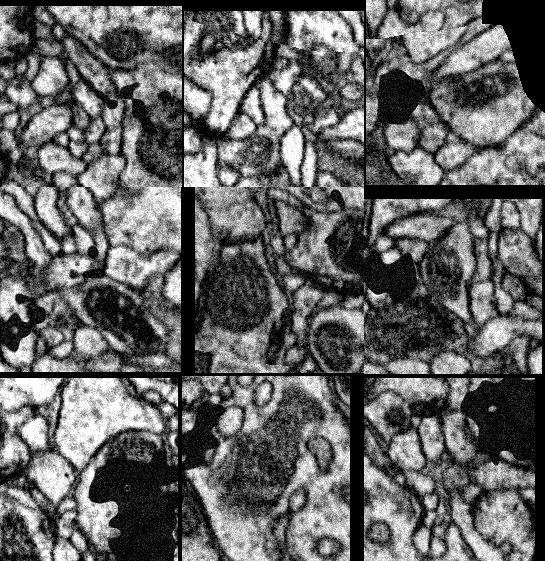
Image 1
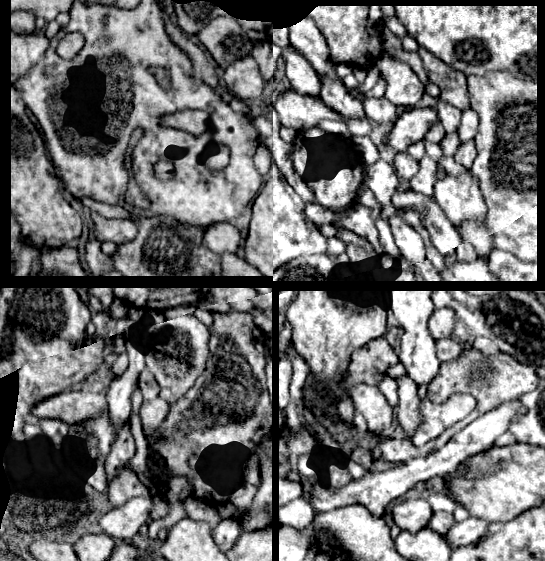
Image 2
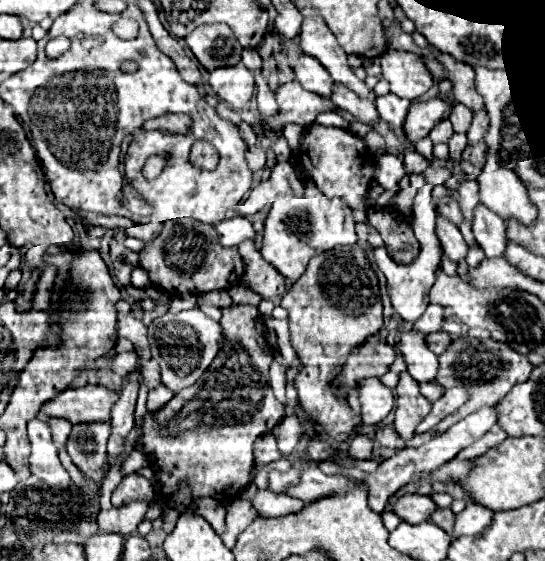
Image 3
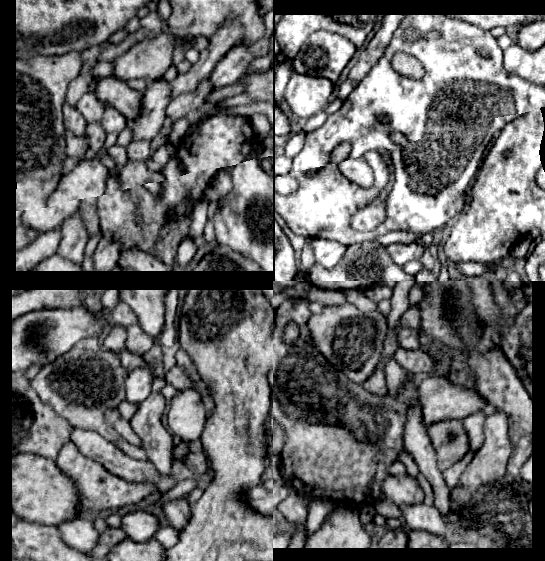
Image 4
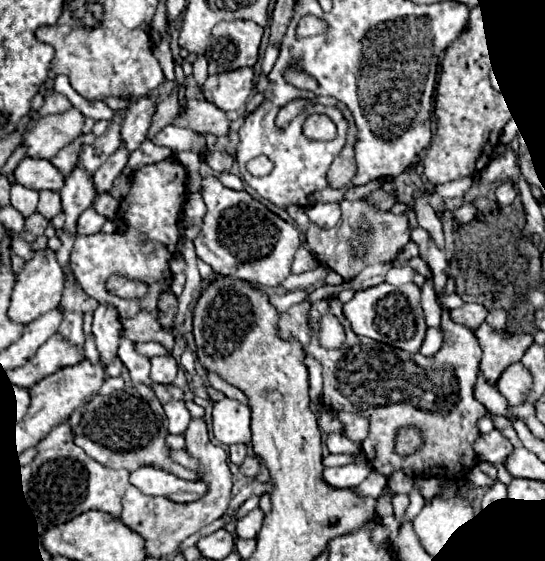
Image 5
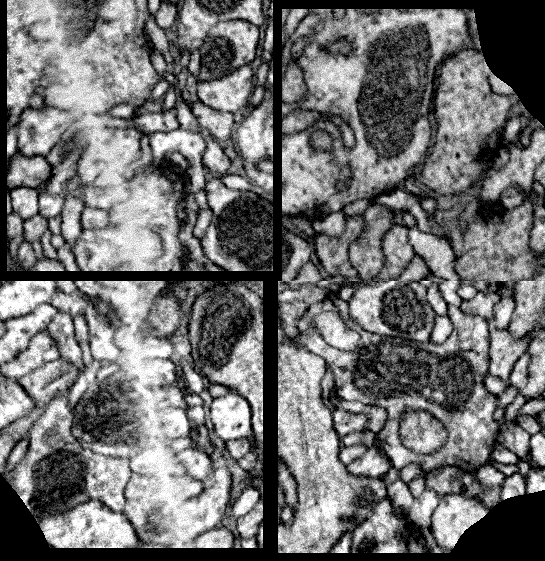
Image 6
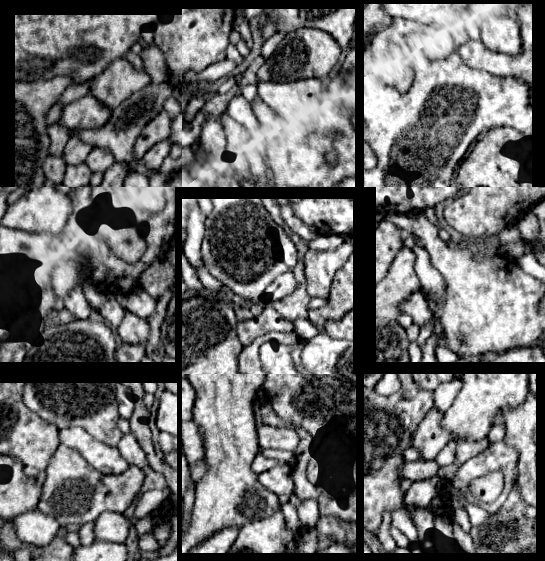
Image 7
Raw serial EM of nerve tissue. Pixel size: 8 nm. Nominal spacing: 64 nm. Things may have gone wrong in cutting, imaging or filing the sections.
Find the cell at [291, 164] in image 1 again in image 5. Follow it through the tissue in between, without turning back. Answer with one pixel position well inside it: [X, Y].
[375, 483]

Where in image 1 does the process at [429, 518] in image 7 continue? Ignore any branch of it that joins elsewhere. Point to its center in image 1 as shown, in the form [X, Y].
[483, 301]

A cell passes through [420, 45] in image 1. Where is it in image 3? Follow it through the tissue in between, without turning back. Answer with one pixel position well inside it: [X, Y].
[452, 400]

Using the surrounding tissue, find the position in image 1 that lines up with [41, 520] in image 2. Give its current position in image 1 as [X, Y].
[400, 344]

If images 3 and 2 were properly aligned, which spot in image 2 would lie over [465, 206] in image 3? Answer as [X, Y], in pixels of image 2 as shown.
[424, 221]

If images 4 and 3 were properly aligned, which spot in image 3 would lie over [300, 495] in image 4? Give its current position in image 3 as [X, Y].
[236, 502]

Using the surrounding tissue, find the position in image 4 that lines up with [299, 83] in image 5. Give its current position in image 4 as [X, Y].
[373, 114]

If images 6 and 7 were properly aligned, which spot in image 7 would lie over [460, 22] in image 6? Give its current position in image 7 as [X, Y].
[518, 98]

